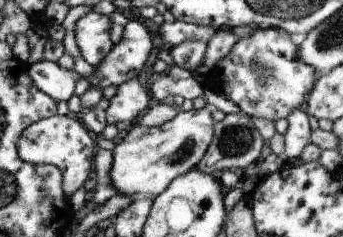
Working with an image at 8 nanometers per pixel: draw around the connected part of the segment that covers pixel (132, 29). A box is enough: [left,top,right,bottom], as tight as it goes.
[88,17,153,87]

